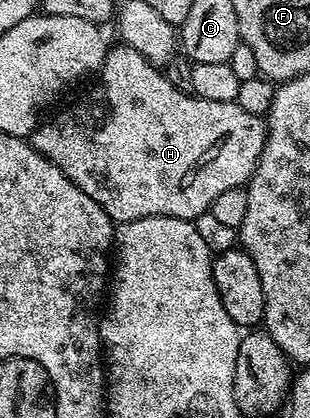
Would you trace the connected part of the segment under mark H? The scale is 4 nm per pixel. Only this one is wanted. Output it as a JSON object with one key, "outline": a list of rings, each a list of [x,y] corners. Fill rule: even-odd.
{"outline":[[[125,45],[117,46],[111,46],[106,52],[106,60],[102,62],[100,68],[102,80],[95,85],[94,92],[87,99],[72,104],[67,111],[60,112],[55,119],[50,119],[47,123],[46,120],[39,122],[38,128],[35,129],[33,135],[29,136],[28,142],[41,155],[48,157],[48,161],[52,161],[59,167],[75,185],[84,189],[84,193],[88,193],[88,197],[92,197],[92,201],[96,201],[96,205],[100,205],[100,209],[104,209],[104,213],[108,213],[108,217],[115,224],[131,223],[148,217],[172,217],[187,221],[199,219],[201,215],[209,212],[212,201],[216,201],[216,197],[220,197],[220,193],[225,193],[227,189],[245,187],[250,182],[252,173],[260,161],[260,153],[264,149],[266,120],[256,113],[248,113],[244,109],[240,109],[240,105],[236,101],[233,103],[204,101],[195,94],[181,92],[180,89],[176,89],[172,85],[172,82],[157,66],[146,60],[136,49]]]}

